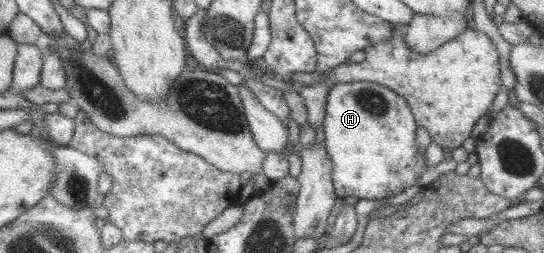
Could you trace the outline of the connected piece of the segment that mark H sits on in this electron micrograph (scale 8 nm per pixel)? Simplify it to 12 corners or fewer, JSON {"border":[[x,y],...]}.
{"border":[[333,84],[323,118],[338,197],[382,200],[427,170],[407,102]]}

